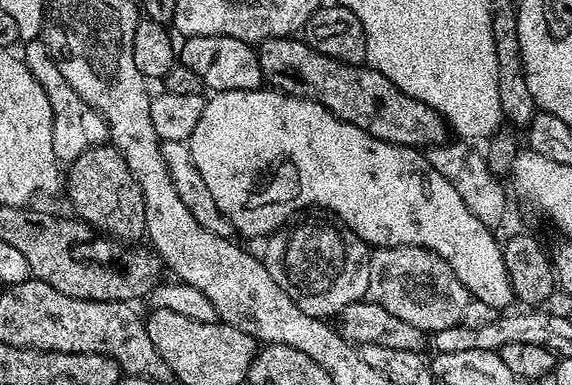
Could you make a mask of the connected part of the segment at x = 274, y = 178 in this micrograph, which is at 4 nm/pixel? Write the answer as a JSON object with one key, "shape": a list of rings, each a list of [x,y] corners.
{"shape":[[[229,90],[216,92],[210,98],[204,103],[201,122],[197,122],[189,143],[193,162],[197,162],[205,186],[213,193],[217,210],[231,222],[236,233],[266,238],[280,231],[294,212],[316,204],[336,212],[343,219],[340,221],[368,246],[427,248],[449,262],[453,274],[461,278],[474,299],[500,310],[512,307],[515,295],[505,270],[503,244],[495,241],[496,233],[486,228],[481,218],[469,214],[461,194],[436,168],[429,166],[420,149],[373,138],[365,130],[339,120],[315,100],[288,96],[278,90]]]}

